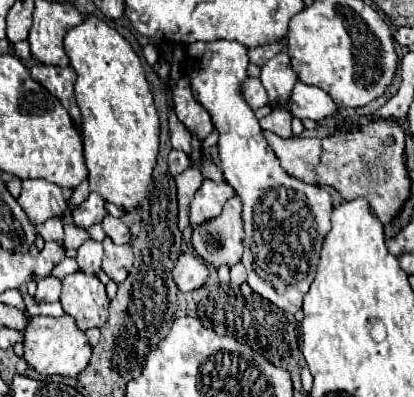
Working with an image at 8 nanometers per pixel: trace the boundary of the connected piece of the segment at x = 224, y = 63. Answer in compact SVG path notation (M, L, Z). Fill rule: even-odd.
M216 40L206 44L204 56L186 70L186 76L192 82L194 98L210 112L220 132L218 164L222 174L244 202L242 220L246 236L242 264L248 270L248 284L274 306L296 314L314 280L320 246L330 230L332 200L322 188L288 176L280 166L254 112L242 96L242 84L248 78L246 68L248 58L244 48L238 48L236 42ZM282 264L290 270L282 270Z

